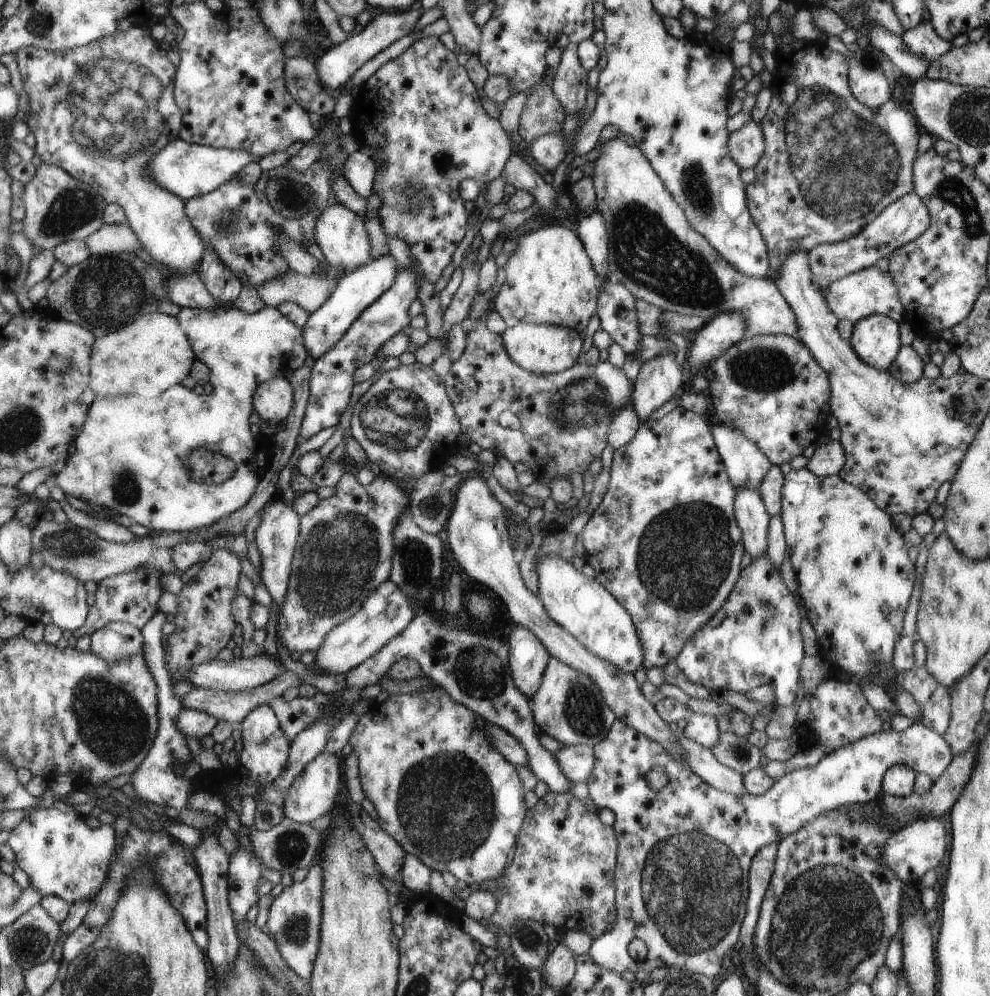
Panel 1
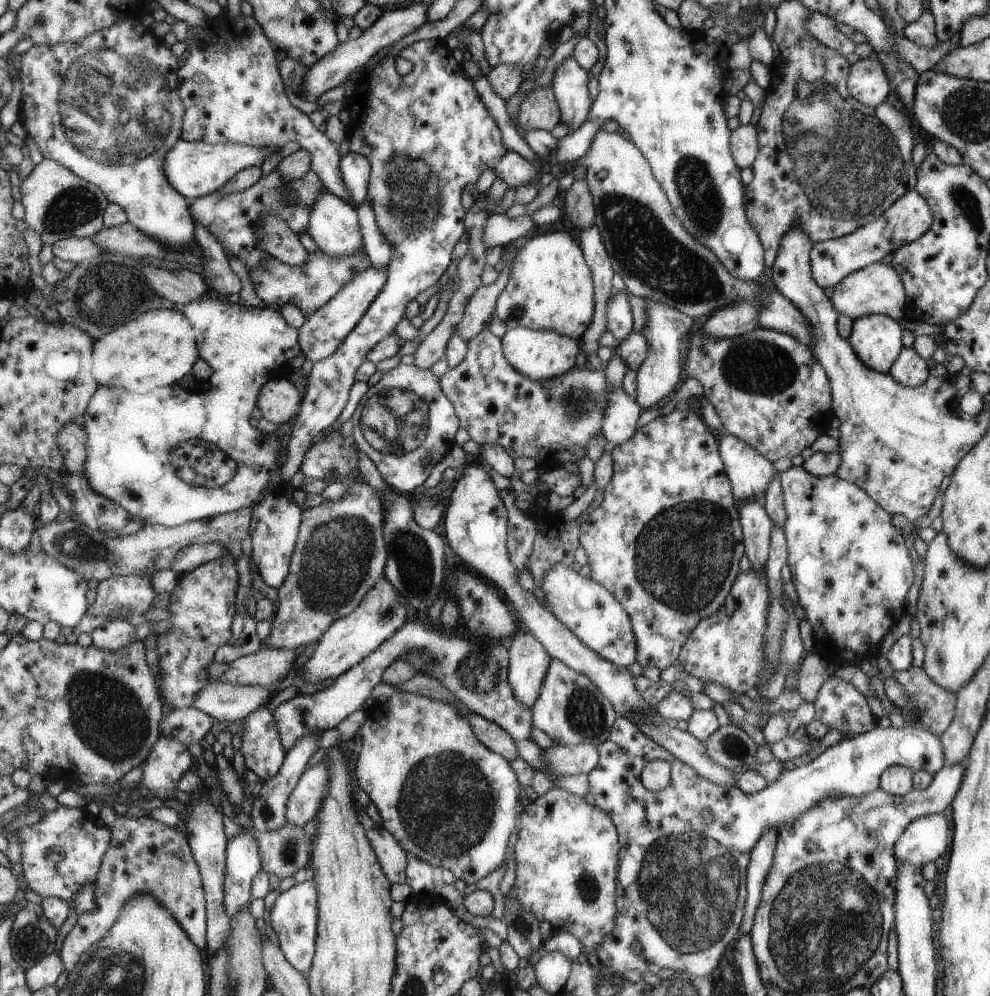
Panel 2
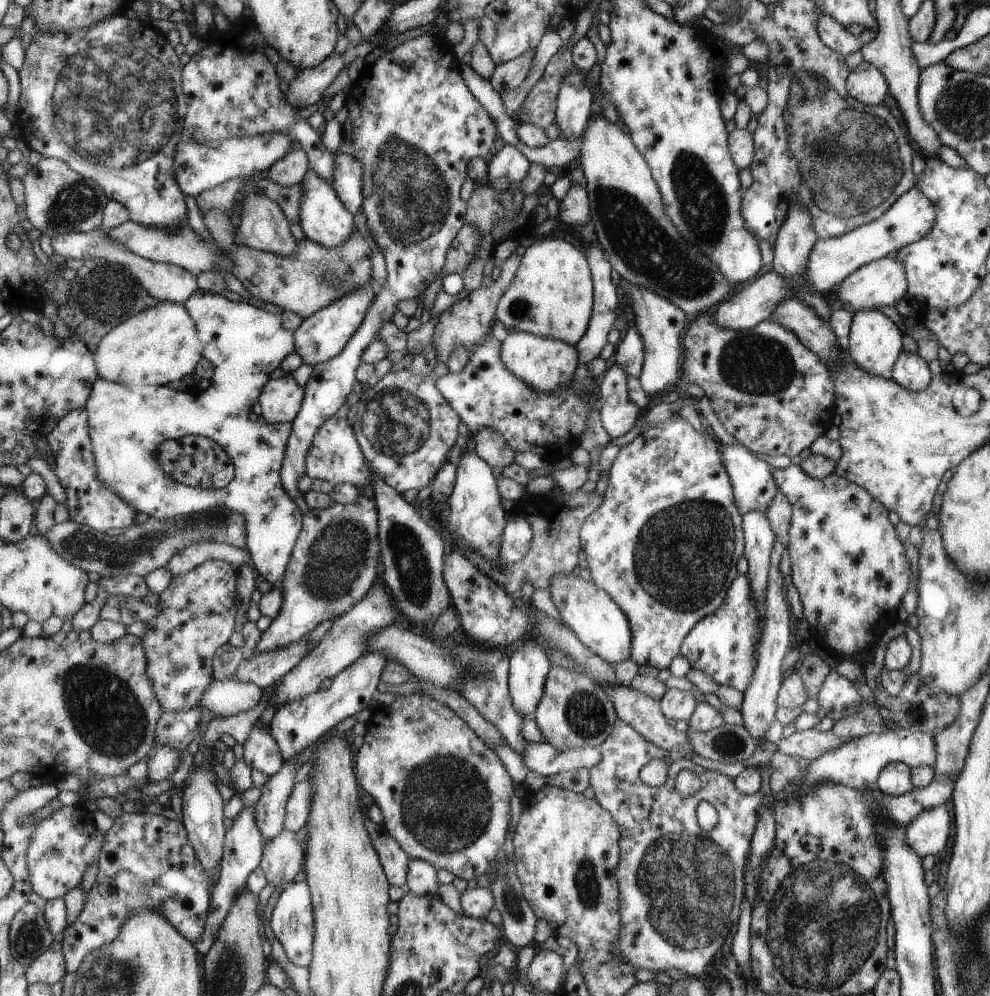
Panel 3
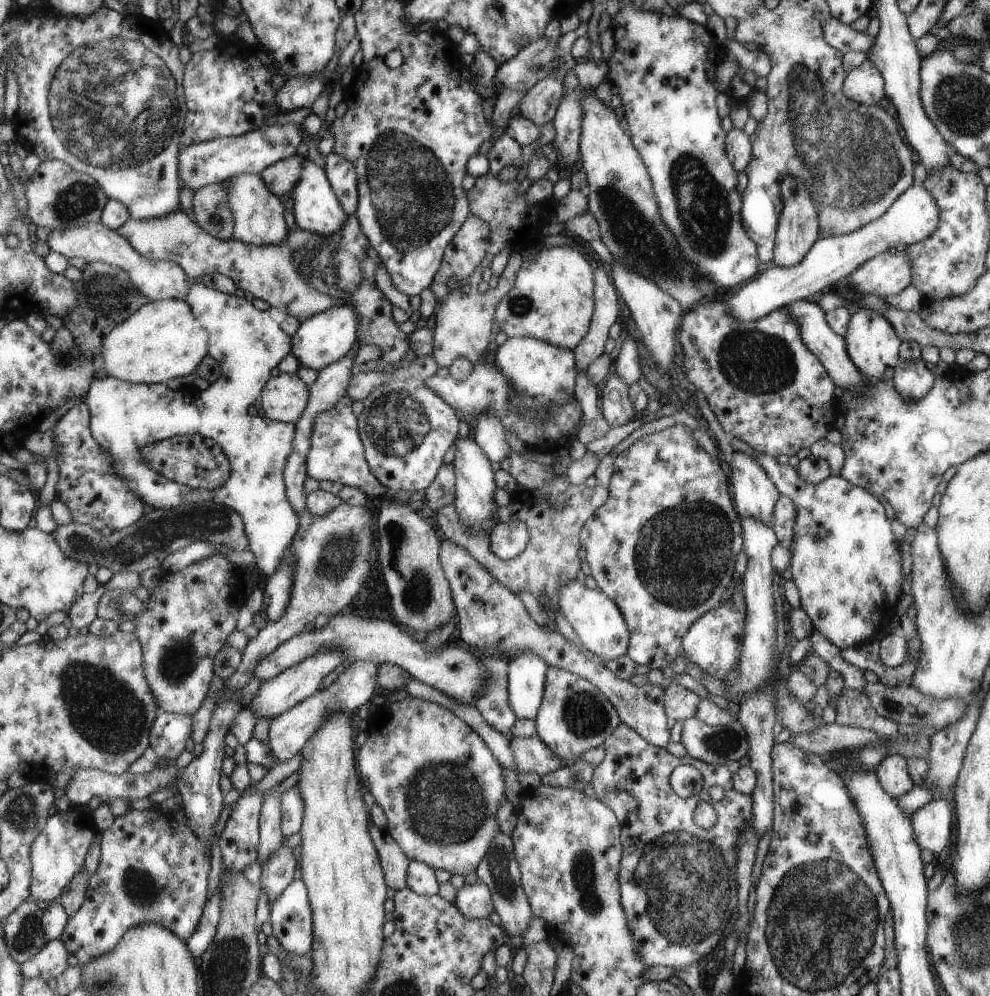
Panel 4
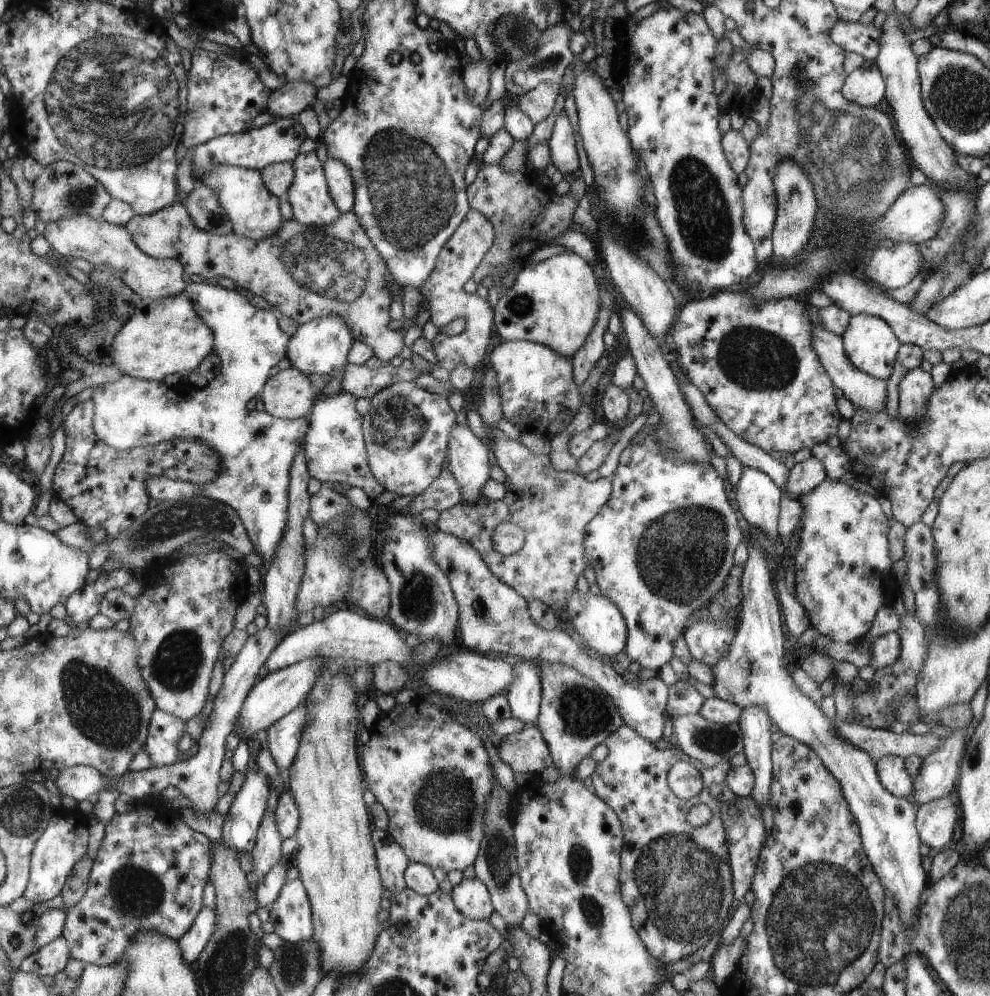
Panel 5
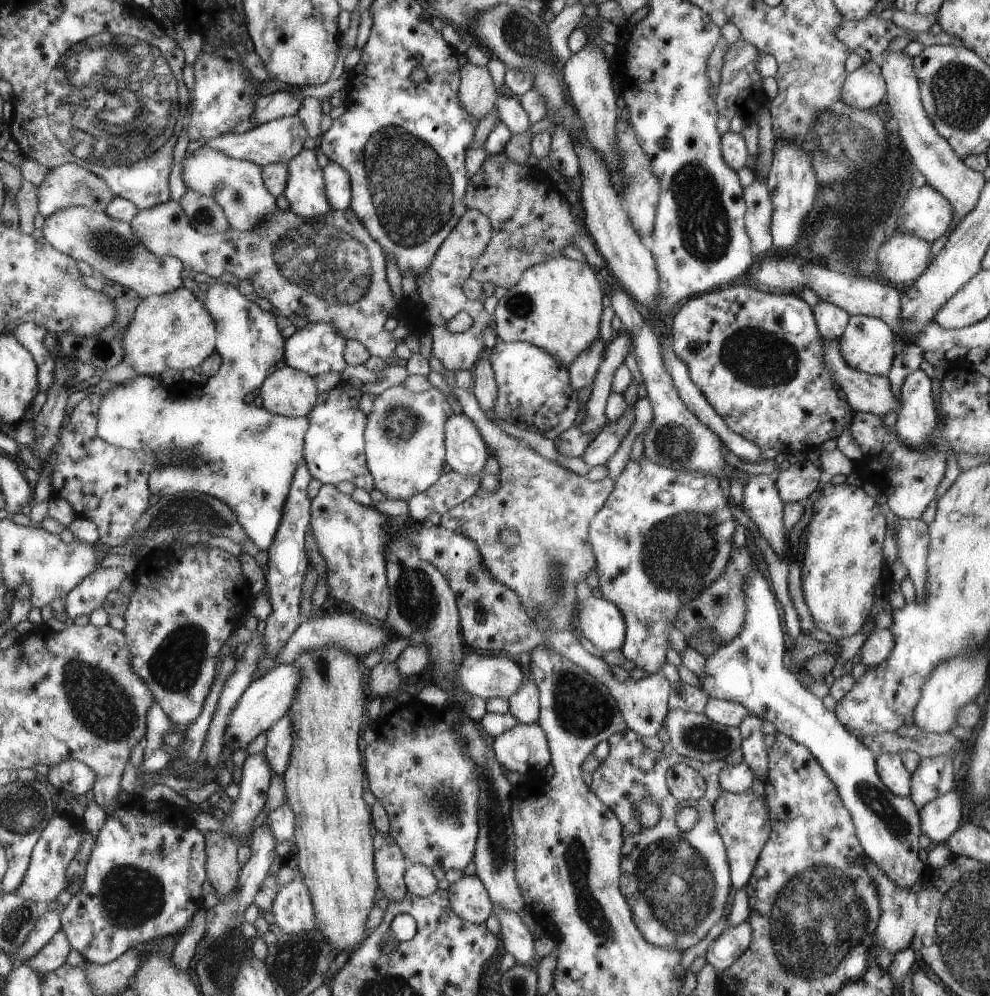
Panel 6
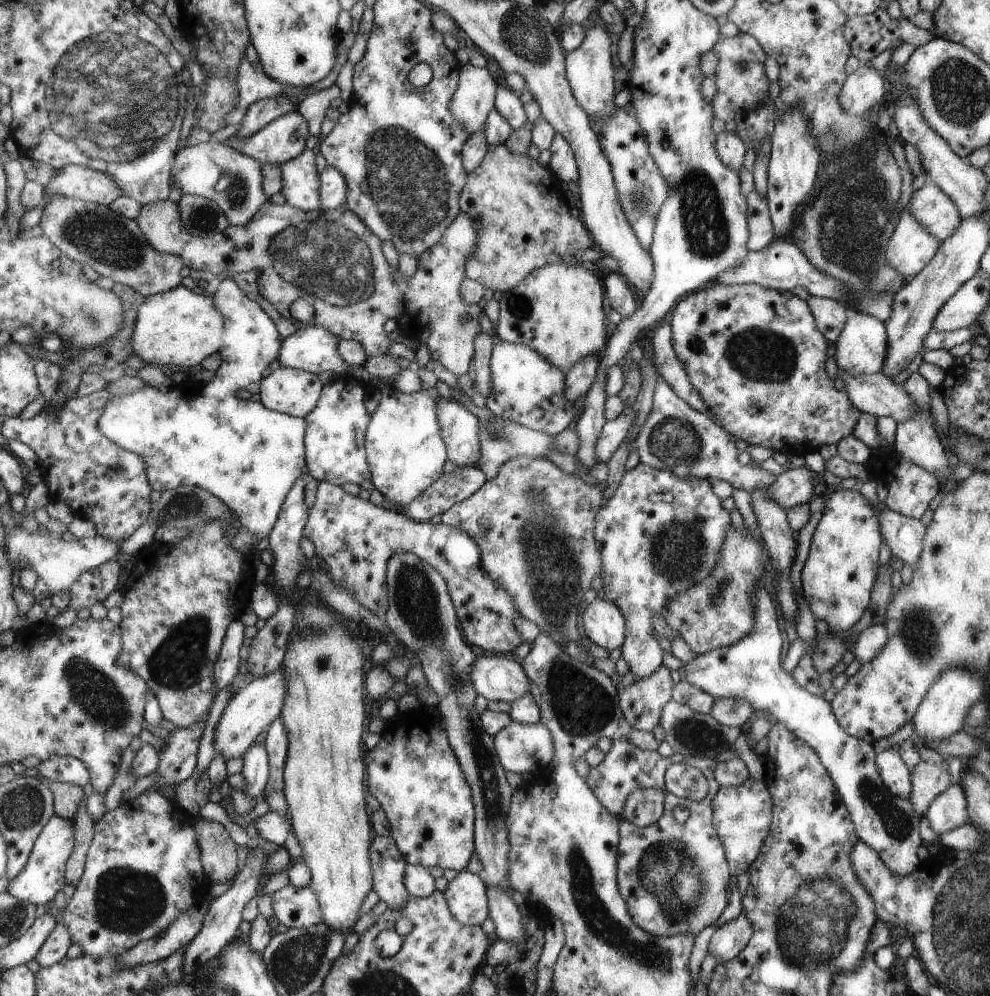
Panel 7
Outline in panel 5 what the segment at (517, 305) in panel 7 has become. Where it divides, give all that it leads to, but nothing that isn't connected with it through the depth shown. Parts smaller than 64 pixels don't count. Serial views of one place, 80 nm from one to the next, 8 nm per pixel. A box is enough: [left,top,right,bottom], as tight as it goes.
[493,251,599,357]

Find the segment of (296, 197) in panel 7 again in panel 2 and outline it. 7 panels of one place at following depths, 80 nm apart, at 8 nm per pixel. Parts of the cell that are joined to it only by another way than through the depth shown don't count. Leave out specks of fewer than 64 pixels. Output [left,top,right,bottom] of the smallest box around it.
[306,189,363,257]

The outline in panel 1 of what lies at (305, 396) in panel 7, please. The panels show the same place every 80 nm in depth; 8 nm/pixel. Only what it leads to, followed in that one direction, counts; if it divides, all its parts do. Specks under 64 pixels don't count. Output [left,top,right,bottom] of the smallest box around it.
[254,377,293,424]

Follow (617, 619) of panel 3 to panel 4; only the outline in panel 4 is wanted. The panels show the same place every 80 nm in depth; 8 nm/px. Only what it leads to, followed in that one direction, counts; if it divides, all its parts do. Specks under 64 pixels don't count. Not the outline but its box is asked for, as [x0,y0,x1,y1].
[557,581,630,661]

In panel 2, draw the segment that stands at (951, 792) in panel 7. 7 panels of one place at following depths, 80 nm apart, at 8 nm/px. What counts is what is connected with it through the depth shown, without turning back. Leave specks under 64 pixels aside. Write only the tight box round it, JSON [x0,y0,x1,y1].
[892,813,949,866]

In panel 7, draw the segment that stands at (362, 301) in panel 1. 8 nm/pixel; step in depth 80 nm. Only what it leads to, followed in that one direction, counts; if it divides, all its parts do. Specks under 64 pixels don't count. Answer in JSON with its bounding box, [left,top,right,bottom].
[277,327,350,376]

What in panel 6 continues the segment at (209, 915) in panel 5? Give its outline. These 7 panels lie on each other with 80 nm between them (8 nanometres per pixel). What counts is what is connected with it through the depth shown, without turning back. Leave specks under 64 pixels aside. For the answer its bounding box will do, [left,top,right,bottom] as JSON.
[172,906,206,971]

